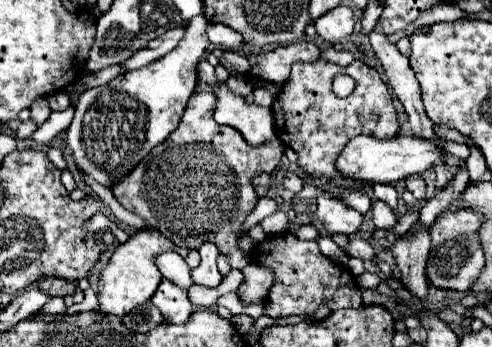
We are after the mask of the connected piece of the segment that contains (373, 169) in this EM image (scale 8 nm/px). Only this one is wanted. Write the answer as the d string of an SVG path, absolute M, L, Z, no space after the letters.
M355 136L347 142L347 146L341 150L341 154L335 160L337 172L345 178L361 180L367 184L393 184L403 180L411 174L423 174L427 168L445 162L445 152L431 144L429 140L421 138L407 138L407 136L395 136L393 140L377 140L373 136Z

